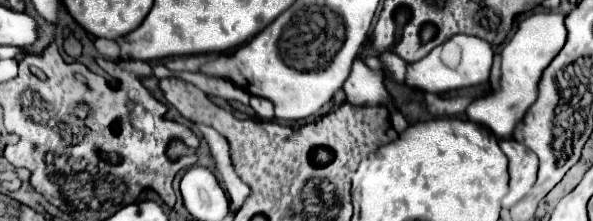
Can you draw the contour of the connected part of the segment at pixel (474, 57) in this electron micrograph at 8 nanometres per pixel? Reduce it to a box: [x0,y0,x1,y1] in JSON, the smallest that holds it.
[406,34,494,94]

